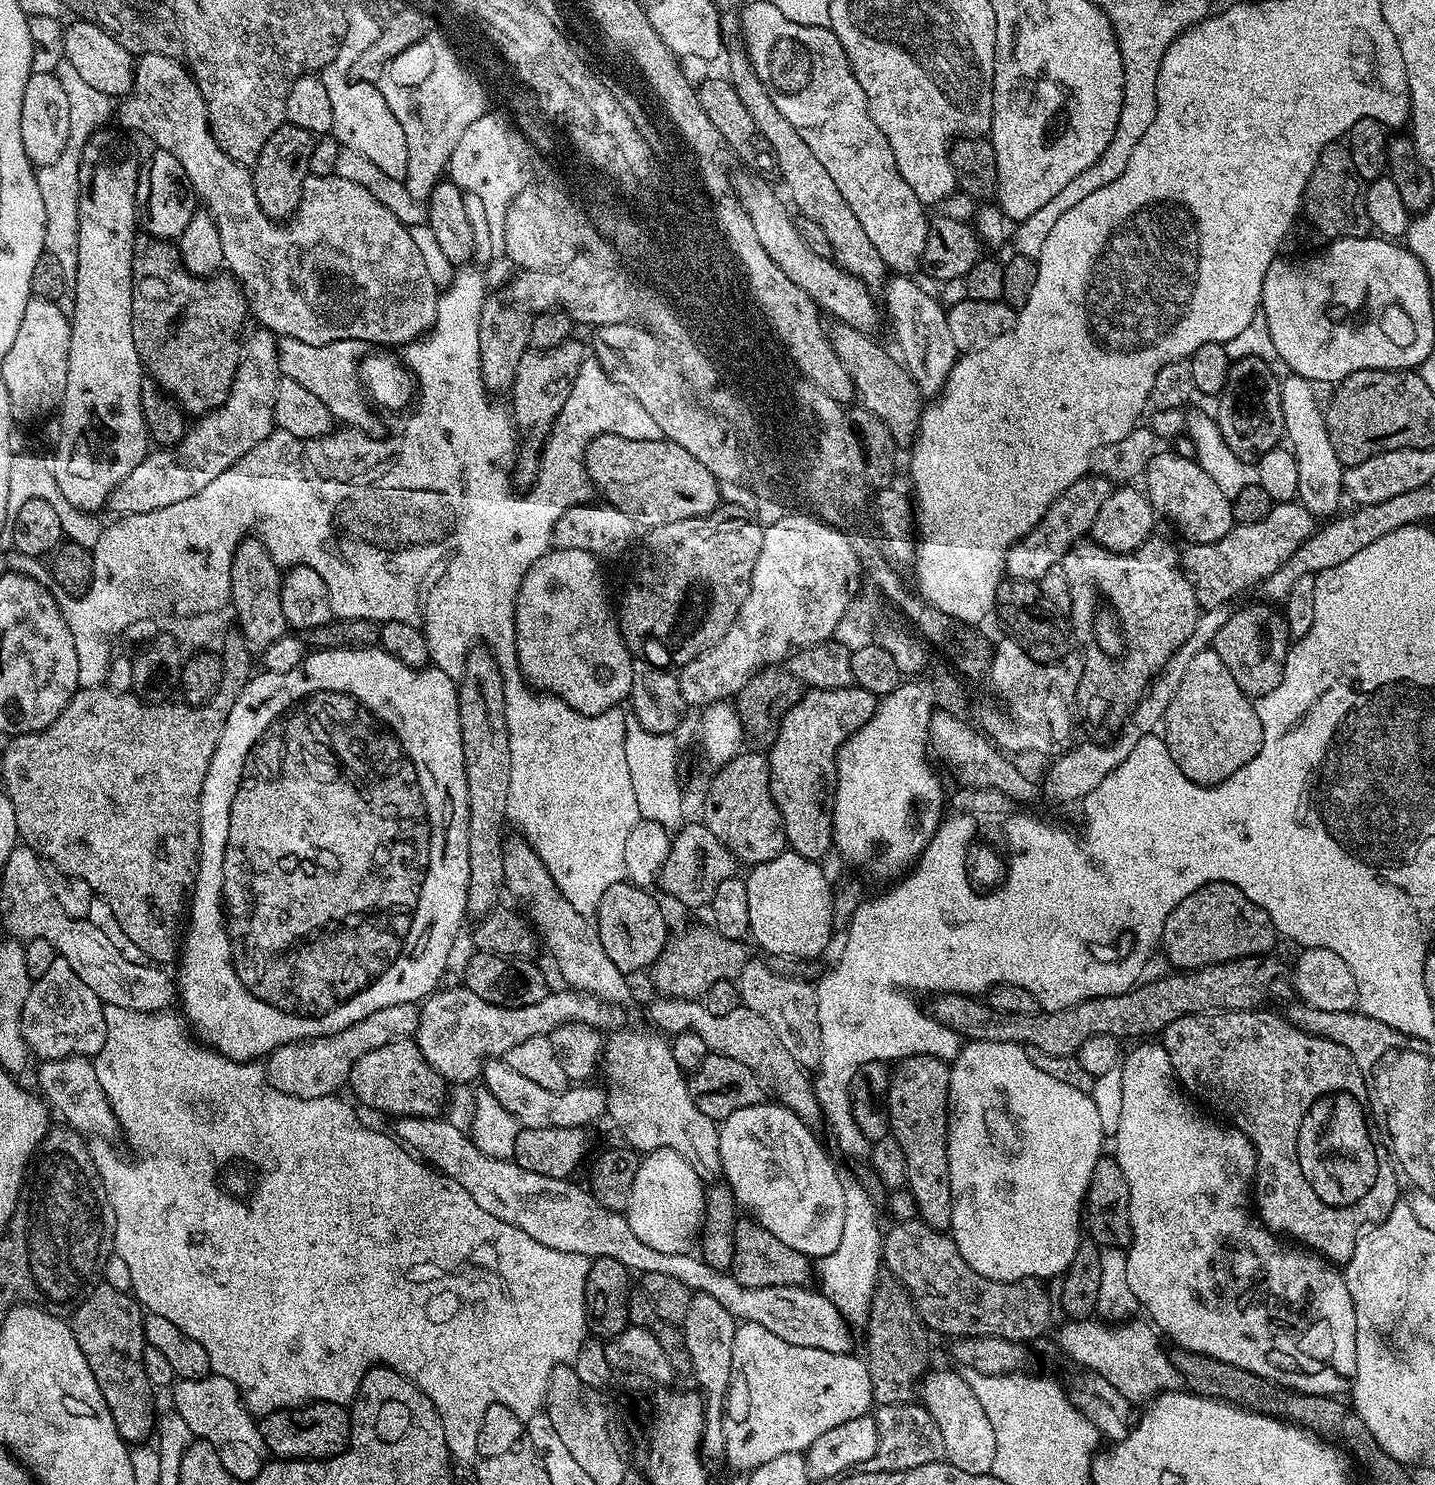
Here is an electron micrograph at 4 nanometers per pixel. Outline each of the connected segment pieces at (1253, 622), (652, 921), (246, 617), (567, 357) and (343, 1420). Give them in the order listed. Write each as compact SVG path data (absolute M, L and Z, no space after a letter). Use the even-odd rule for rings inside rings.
M1271 603L1248 604L1245 608L1237 607L1232 616L1218 630L1214 641L1214 650L1222 662L1226 662L1226 670L1238 682L1238 686L1249 698L1265 696L1278 686L1278 682L1284 673L1284 660L1288 656L1290 637L1288 624L1283 615L1276 612Z
M623 883L610 886L606 894L602 894L600 909L596 912L594 923L602 938L602 950L606 950L606 958L618 966L625 974L651 969L668 945L670 931L668 920L664 917L664 908L652 897L647 888L639 888L637 884Z
M247 536L239 543L232 560L231 607L238 614L238 631L254 656L261 655L271 642L287 633L282 611L281 582L283 575L267 546L257 536Z
M573 338L550 350L529 350L522 354L522 362L518 362L516 377L510 389L510 411L523 439L525 436L528 440L543 441L551 432L552 423L558 418L562 406L566 406L566 398L570 398L578 370L586 359L584 348L578 340Z
M313 1402L298 1408L280 1408L259 1421L264 1447L276 1460L329 1460L348 1447L352 1418L343 1404Z

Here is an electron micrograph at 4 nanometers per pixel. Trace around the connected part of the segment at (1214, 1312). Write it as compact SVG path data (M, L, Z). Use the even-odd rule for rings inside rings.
M1140 1042L1137 1044L1140 1045L1129 1056L1127 1053L1123 1057L1118 1069L1122 1078L1122 1119L1114 1137L1114 1143L1116 1143L1114 1158L1118 1166L1122 1166L1122 1174L1126 1174L1126 1182L1130 1182L1132 1243L1126 1249L1128 1258L1126 1277L1139 1307L1143 1311L1148 1311L1147 1319L1165 1337L1168 1335L1176 1348L1206 1354L1210 1358L1230 1362L1230 1366L1242 1366L1242 1370L1250 1370L1262 1378L1293 1388L1295 1392L1337 1398L1351 1393L1352 1383L1356 1377L1356 1319L1354 1318L1354 1298L1350 1298L1350 1290L1344 1281L1343 1271L1337 1265L1325 1260L1323 1256L1281 1238L1258 1219L1254 1211L1255 1146L1235 1128L1231 1126L1219 1128L1218 1125L1211 1124L1206 1117L1199 1116L1184 1101L1185 1093L1173 1073L1170 1066L1170 1054L1164 1049L1163 1043Z

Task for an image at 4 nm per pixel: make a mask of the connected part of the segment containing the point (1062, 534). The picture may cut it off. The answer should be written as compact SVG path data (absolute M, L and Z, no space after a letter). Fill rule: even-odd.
M1089 474L1083 476L1074 486L1070 486L1060 495L1056 501L1046 510L1046 514L1040 520L1036 527L1031 528L1026 535L1020 537L1013 544L1012 549L1005 556L1005 571L1013 580L1035 580L1039 582L1043 576L1051 570L1052 567L1059 565L1063 561L1066 553L1071 550L1075 544L1085 539L1091 533L1094 526L1094 518L1098 518L1098 510L1102 510L1102 502L1110 498L1114 491L1113 481L1099 474Z

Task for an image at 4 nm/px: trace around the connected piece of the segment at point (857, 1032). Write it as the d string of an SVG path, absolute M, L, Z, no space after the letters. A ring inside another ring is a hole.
M837 963L820 981L815 981L818 998L818 1030L822 1034L822 1058L815 1077L816 1101L836 1135L836 1144L844 1152L860 1152L870 1141L860 1132L851 1106L850 1089L856 1074L871 1061L896 1062L906 1056L933 1056L948 1060L950 1033L931 1015L920 1013L913 997L907 992L901 996L890 992L886 986L872 986L864 990L864 980L848 978L848 970Z

